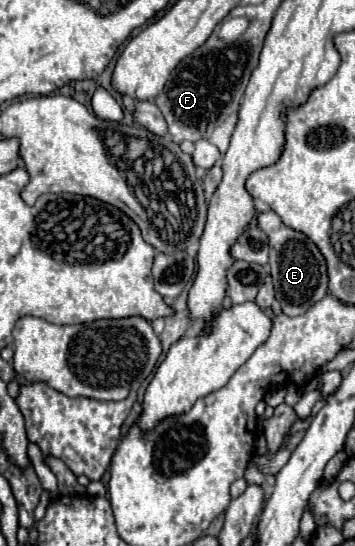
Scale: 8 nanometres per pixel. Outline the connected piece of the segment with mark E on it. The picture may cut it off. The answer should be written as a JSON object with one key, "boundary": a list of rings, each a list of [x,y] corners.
{"boundary":[[[274,212],[258,214],[258,224],[270,238],[272,282],[282,312],[286,316],[300,316],[308,312],[316,302],[320,302],[328,294],[328,272],[324,256],[308,236],[288,228]]]}

